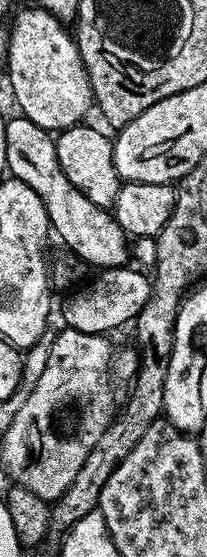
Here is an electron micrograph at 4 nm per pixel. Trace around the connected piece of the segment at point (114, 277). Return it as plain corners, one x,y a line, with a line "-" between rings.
130,265
104,267
89,284
80,285
66,298
61,316
68,329
88,334
109,334
110,331
131,321
134,321
151,297
152,283
144,271

